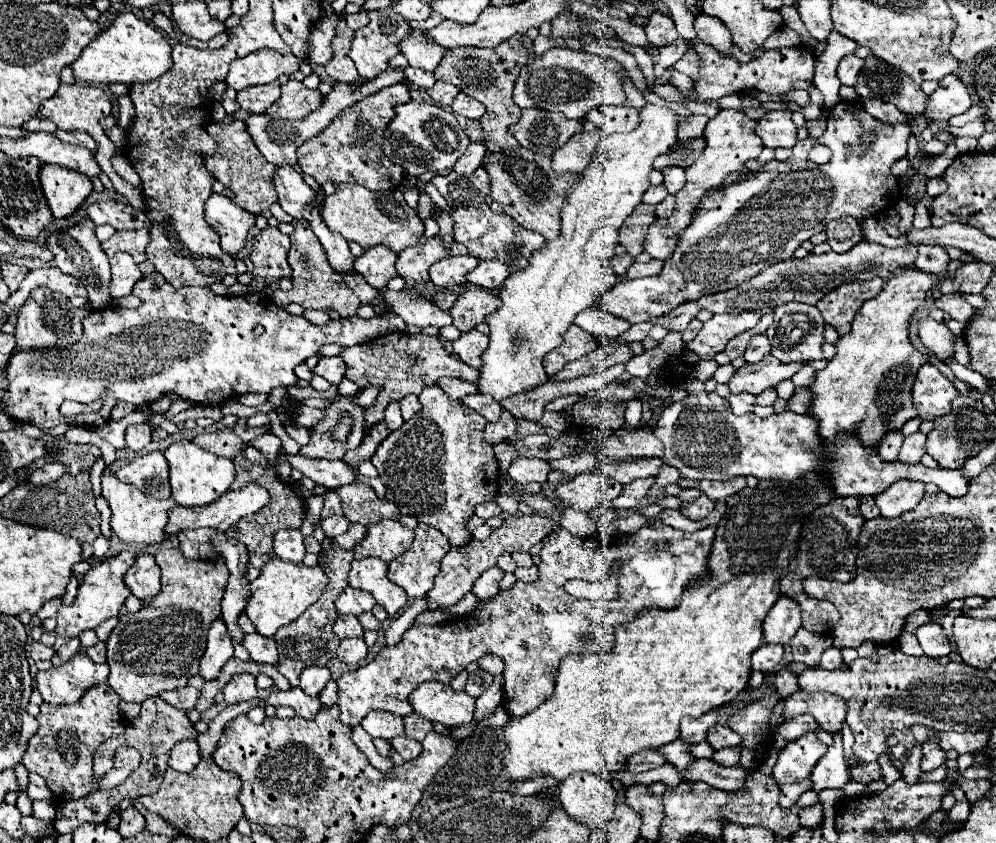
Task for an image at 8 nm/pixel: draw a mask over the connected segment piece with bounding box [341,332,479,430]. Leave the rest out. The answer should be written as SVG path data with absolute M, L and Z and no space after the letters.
M393 332L391 336L381 336L377 340L365 342L365 344L345 348L341 352L341 358L347 364L345 378L353 380L359 388L369 388L369 386L381 388L379 398L371 406L365 408L365 430L369 430L371 426L375 426L383 420L383 412L385 412L387 404L399 402L407 394L419 396L427 384L435 384L443 376L461 378L471 384L475 384L475 380L479 380L479 370L463 364L457 358L451 358L445 352L445 348L437 336L425 336L425 334L411 336L411 334Z

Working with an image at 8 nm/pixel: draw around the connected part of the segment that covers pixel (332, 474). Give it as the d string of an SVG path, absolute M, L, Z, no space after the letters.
M299 454L287 456L287 460L293 468L301 470L305 476L327 488L339 488L343 484L357 482L355 468L347 466L343 460L311 460Z

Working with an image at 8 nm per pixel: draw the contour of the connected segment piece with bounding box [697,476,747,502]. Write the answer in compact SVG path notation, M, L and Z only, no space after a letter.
M735 476L735 480L727 481L701 480L697 488L711 500L717 502L731 496L731 494L737 494L745 486L747 486L747 478L745 476Z

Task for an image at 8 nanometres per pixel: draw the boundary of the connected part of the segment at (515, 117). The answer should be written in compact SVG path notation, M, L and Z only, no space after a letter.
M511 36L511 40L503 40L503 44L495 48L451 48L445 50L443 60L435 68L435 78L441 82L455 84L461 92L469 94L471 98L485 104L487 114L481 118L485 144L489 150L512 150L518 146L517 140L509 134L509 126L519 122L521 108L513 102L513 86L521 72L521 68L527 64L527 48L523 46L525 36Z

